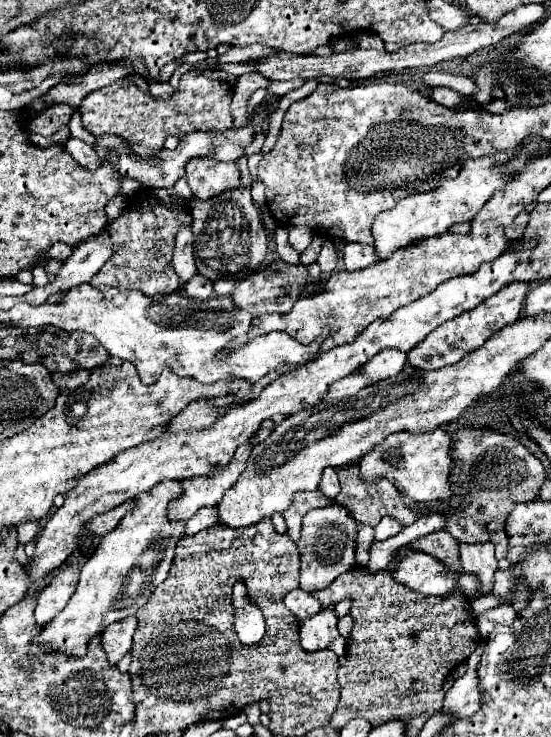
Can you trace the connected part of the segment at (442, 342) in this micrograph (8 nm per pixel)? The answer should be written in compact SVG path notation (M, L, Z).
M513 281L513 283L505 285L505 289L497 291L493 297L487 297L475 309L461 313L461 317L455 317L453 321L447 321L445 325L441 325L441 329L435 329L433 333L429 333L429 337L425 341L421 341L421 345L417 345L417 349L409 351L409 365L431 371L431 369L441 369L441 367L459 363L469 351L481 347L493 333L501 331L503 327L511 325L513 321L517 321L521 317L527 289L529 289L529 283Z

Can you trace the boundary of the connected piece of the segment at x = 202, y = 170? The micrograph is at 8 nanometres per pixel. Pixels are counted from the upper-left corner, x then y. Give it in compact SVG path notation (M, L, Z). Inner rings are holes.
M193 157L185 165L193 197L205 201L239 185L239 167L215 157Z

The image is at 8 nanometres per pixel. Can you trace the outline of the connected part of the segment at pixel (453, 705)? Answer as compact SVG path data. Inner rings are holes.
M481 641L477 645L477 649L471 653L471 657L467 659L467 673L463 677L459 677L455 681L455 685L445 693L443 711L449 713L453 719L471 717L473 713L477 713L481 709L483 693L481 693L481 687L477 681L477 667L479 667L479 659L483 653L483 645L485 645L485 641Z

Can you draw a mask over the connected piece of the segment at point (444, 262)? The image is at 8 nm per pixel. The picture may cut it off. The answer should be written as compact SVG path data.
M495 229L491 235L477 237L477 239L459 233L445 233L441 237L431 237L429 241L421 241L421 245L413 245L413 249L407 249L407 253L393 253L393 257L379 261L367 269L353 271L353 273L349 271L333 273L333 277L325 283L325 289L321 293L311 297L299 297L295 307L285 315L279 313L259 315L253 321L251 331L243 337L237 337L233 343L241 345L269 331L285 331L291 337L295 337L299 343L313 343L321 335L321 331L329 327L333 335L321 345L321 351L329 351L337 345L355 341L355 337L369 323L381 317L389 317L399 307L409 305L411 301L435 291L447 279L475 273L481 267L481 263L497 259L505 251L513 249L513 245L515 243L505 237L503 229Z

